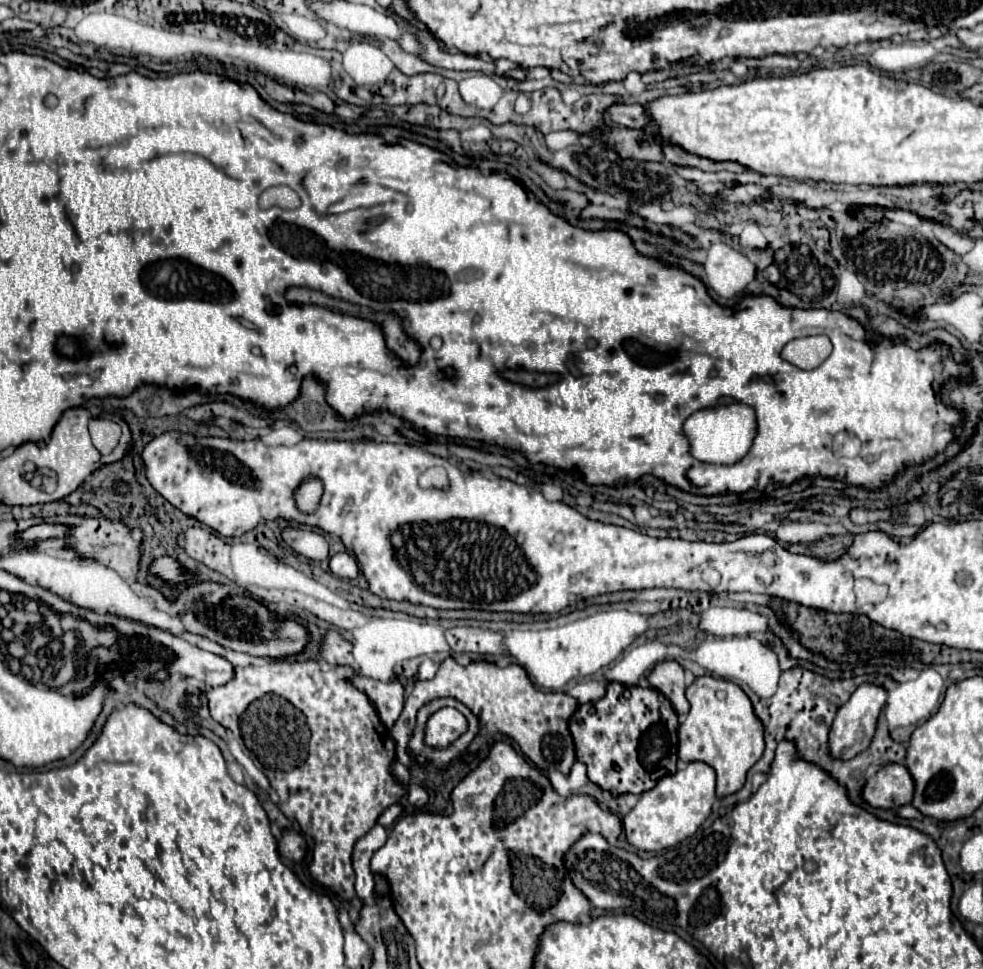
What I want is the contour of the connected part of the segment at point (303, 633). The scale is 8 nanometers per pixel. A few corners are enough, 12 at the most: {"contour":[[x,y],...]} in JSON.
{"contour":[[252,596],[196,600],[184,628],[256,658],[288,658],[308,628]]}

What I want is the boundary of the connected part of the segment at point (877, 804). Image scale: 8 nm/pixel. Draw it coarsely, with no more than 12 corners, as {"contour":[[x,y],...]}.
{"contour":[[888,764],[866,782],[874,808],[912,802],[914,778],[904,764]]}

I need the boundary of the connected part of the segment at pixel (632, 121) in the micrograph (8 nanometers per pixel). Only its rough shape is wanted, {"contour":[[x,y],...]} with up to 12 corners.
{"contour":[[614,104],[608,120],[628,128],[652,126],[642,104]]}

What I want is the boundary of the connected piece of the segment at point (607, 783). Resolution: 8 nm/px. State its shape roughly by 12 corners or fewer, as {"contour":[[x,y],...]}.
{"contour":[[608,684],[570,718],[588,778],[614,796],[676,772],[678,714]]}

